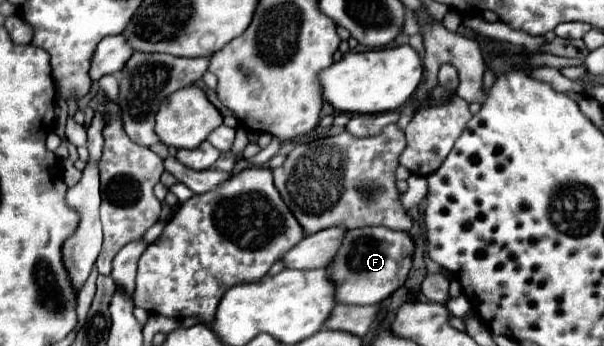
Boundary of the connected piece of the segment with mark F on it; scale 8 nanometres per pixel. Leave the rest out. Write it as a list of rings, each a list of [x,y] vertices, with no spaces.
[[[388,227],[350,229],[336,259],[328,267],[336,283],[336,301],[348,305],[376,305],[384,301],[408,279],[414,249],[416,243],[408,231],[394,231]]]

